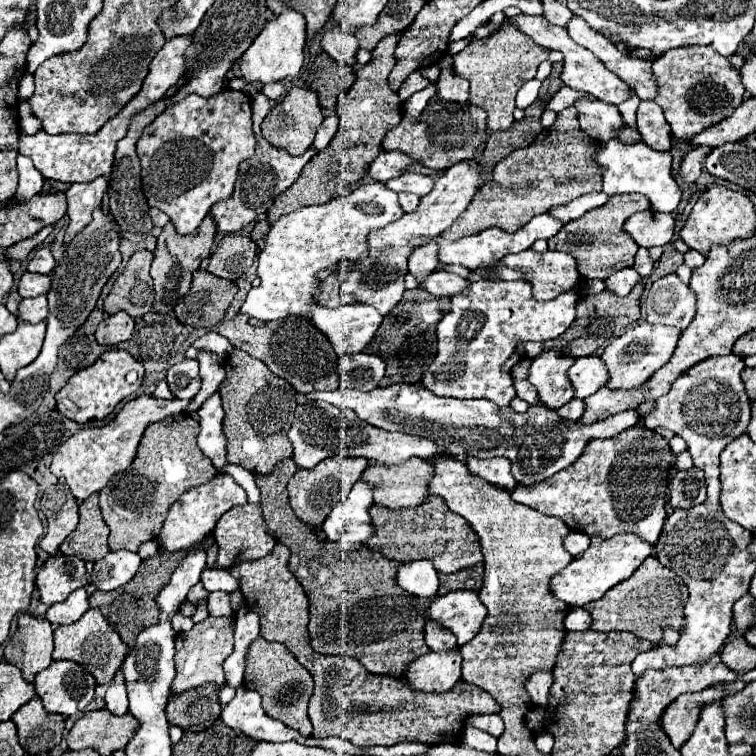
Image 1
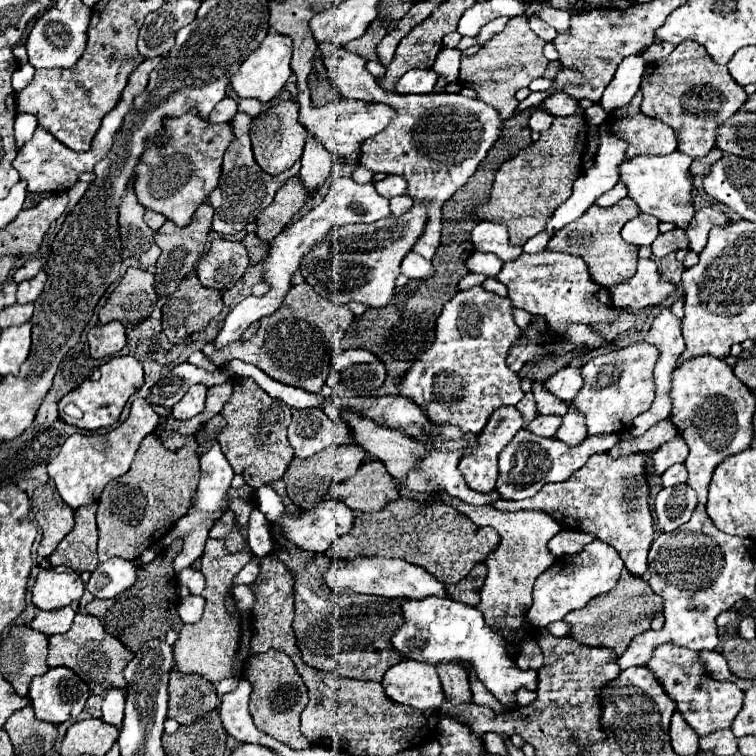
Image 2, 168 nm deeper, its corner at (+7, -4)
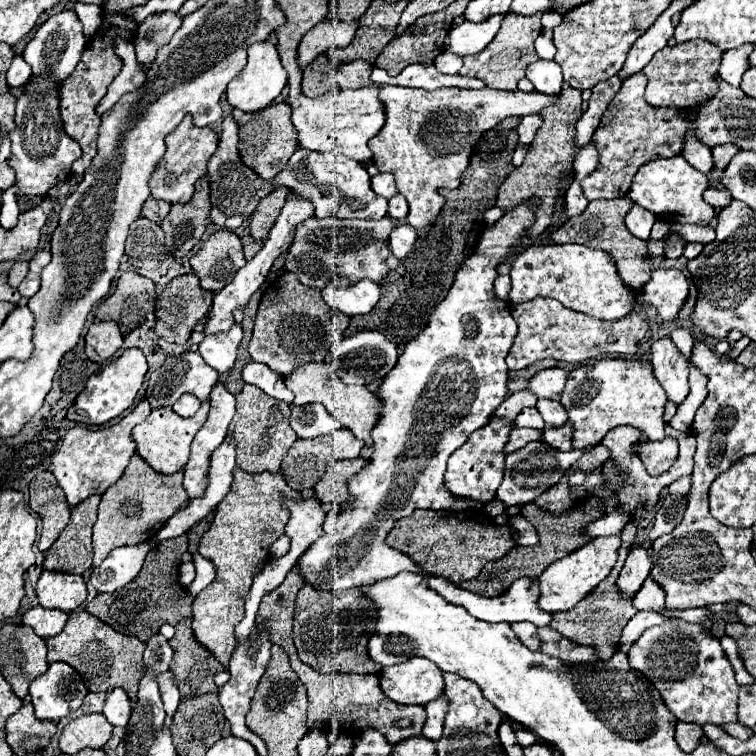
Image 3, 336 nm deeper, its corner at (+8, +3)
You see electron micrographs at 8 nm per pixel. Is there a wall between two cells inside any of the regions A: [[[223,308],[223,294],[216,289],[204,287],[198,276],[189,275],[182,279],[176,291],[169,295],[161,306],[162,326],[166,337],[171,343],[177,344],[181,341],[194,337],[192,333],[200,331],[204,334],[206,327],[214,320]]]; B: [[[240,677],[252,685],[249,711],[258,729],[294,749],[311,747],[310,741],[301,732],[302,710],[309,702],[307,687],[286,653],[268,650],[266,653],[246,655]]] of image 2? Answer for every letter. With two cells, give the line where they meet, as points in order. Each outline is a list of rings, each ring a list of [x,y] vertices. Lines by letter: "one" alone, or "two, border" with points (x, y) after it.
A: one
B: one

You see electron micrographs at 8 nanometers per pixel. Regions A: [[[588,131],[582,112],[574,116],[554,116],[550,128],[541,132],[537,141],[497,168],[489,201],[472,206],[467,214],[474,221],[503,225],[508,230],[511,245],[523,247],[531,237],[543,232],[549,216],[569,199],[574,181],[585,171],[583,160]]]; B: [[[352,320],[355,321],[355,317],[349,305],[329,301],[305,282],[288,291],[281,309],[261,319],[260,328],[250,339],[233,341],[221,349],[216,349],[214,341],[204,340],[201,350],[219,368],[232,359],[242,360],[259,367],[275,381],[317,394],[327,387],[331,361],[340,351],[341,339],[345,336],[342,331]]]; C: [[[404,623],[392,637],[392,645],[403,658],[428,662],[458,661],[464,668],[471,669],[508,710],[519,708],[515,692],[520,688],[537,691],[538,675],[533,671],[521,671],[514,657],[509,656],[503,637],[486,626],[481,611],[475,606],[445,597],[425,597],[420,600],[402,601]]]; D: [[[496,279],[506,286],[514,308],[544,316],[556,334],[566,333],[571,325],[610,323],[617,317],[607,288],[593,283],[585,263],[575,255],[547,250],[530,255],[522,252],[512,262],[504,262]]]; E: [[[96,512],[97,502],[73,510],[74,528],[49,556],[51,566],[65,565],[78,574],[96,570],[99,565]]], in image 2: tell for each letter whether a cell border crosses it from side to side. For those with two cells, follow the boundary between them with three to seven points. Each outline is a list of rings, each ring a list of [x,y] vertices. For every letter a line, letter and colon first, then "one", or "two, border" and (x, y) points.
A: one
B: one
C: one
D: one
E: one

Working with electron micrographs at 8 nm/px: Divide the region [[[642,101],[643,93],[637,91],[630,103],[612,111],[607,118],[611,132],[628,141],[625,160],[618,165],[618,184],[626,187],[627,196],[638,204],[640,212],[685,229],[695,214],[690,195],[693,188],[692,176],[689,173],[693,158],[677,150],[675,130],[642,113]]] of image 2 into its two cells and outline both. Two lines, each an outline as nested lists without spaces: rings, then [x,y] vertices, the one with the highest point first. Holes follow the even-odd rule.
[[[637,91],[634,98],[612,113],[607,123],[618,138],[628,141],[625,159],[637,156],[663,156],[677,151],[676,131],[653,117],[642,113],[643,93]]]
[[[678,150],[663,156],[631,157],[618,165],[618,184],[626,187],[627,196],[638,204],[640,212],[652,215],[661,222],[674,223],[676,227],[685,229],[695,214],[690,195],[693,185],[689,167],[692,161],[692,157]]]

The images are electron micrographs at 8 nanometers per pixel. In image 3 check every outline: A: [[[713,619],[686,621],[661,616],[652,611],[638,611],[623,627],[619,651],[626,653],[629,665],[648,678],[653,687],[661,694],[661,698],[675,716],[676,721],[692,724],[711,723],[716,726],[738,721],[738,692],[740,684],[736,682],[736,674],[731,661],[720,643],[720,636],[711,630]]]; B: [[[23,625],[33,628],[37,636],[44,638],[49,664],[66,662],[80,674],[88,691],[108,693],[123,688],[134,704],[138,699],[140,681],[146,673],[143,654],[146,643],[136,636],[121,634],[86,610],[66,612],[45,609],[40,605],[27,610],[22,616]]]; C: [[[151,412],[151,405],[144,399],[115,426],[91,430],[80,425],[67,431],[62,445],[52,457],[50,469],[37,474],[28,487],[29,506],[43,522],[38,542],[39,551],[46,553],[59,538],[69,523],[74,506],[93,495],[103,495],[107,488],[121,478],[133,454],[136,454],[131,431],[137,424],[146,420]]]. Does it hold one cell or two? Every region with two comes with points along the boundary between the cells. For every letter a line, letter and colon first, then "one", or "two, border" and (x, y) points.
A: two, border (669, 618), (647, 627), (631, 644), (626, 653)
B: two, border (68, 614), (60, 631), (45, 640)
C: two, border (50, 469), (49, 471), (64, 493), (70, 509)

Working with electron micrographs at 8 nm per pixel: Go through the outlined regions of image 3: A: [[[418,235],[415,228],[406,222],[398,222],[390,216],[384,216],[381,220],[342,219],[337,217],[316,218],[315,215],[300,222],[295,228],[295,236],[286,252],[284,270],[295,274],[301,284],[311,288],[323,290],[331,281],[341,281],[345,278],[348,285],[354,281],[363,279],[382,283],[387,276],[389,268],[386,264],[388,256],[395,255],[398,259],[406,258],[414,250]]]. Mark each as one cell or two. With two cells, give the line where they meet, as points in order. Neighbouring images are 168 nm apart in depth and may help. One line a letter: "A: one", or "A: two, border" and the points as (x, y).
A: two, border (399, 222), (387, 236), (387, 246), (392, 254)

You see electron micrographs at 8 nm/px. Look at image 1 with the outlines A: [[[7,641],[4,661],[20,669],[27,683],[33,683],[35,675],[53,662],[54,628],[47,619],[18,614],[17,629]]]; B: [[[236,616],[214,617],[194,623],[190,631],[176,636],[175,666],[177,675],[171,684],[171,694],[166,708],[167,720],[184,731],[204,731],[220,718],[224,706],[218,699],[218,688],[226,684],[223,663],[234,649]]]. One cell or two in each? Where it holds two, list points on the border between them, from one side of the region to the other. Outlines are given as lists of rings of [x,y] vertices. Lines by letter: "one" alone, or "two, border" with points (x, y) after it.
A: one
B: two, border (218, 687), (213, 682), (206, 682), (183, 692), (172, 694)

